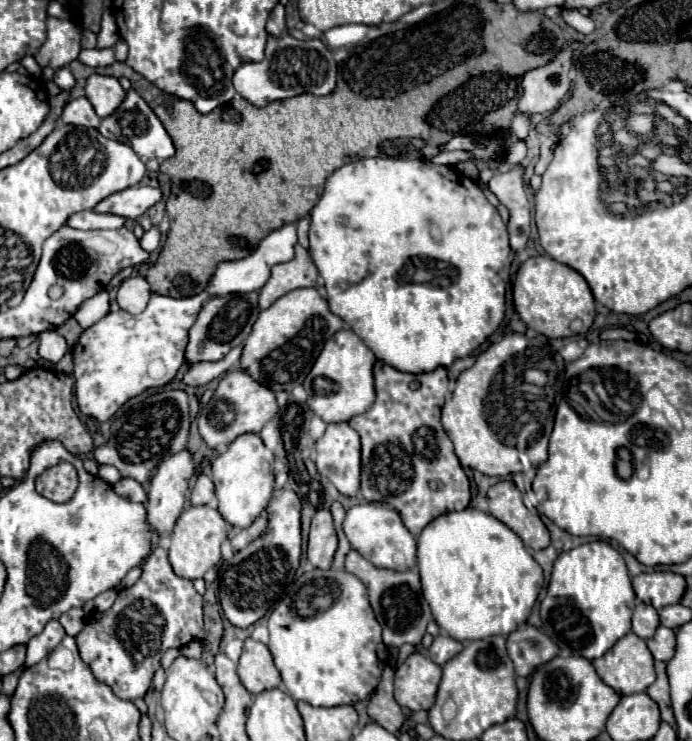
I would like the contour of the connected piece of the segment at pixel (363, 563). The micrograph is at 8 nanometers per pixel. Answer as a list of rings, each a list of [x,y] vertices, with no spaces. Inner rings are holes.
[[[350,550],[346,554],[344,568],[346,568],[346,572],[360,578],[362,584],[366,586],[370,606],[376,614],[376,620],[382,626],[384,644],[386,646],[396,646],[396,648],[400,648],[402,644],[418,646],[422,642],[422,636],[426,634],[426,624],[432,618],[430,608],[428,608],[426,600],[422,598],[418,570],[412,568],[412,570],[398,572],[398,570],[388,570],[388,568],[376,568],[372,562],[362,558],[356,550]]]

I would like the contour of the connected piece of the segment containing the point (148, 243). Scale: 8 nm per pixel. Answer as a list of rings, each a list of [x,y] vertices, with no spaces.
[[[152,228],[148,232],[144,232],[144,236],[140,238],[140,246],[146,250],[146,252],[154,252],[158,248],[158,242],[160,242],[160,232],[158,228]]]

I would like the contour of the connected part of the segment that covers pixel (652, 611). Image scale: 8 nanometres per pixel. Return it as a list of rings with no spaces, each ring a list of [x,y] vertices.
[[[638,602],[634,608],[634,616],[632,616],[632,632],[640,638],[652,638],[656,628],[660,626],[658,622],[658,612],[654,606]]]

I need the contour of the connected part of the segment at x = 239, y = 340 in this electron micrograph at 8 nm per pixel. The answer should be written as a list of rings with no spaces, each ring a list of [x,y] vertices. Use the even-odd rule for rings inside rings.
[[[248,292],[244,294],[226,294],[226,296],[216,296],[210,298],[200,314],[194,326],[190,328],[190,342],[186,348],[186,362],[188,366],[194,366],[198,362],[218,362],[222,360],[234,346],[244,344],[248,338],[256,318],[260,314],[258,308],[258,292]]]

